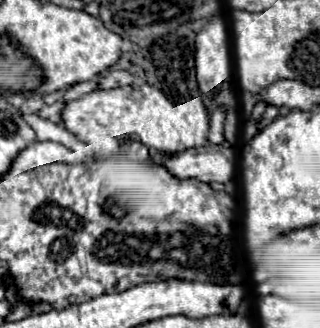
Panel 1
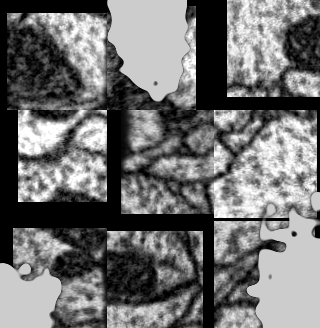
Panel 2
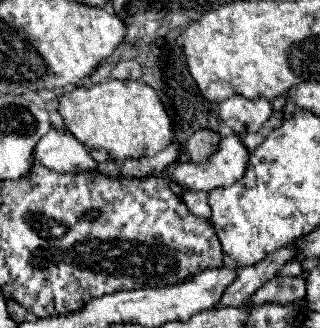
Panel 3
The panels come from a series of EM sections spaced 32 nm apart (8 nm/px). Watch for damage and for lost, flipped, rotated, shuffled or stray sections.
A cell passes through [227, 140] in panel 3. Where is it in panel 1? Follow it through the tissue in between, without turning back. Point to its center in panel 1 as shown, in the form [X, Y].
[217, 163]

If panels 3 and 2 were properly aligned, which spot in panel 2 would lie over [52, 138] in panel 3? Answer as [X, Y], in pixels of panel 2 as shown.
[97, 121]

